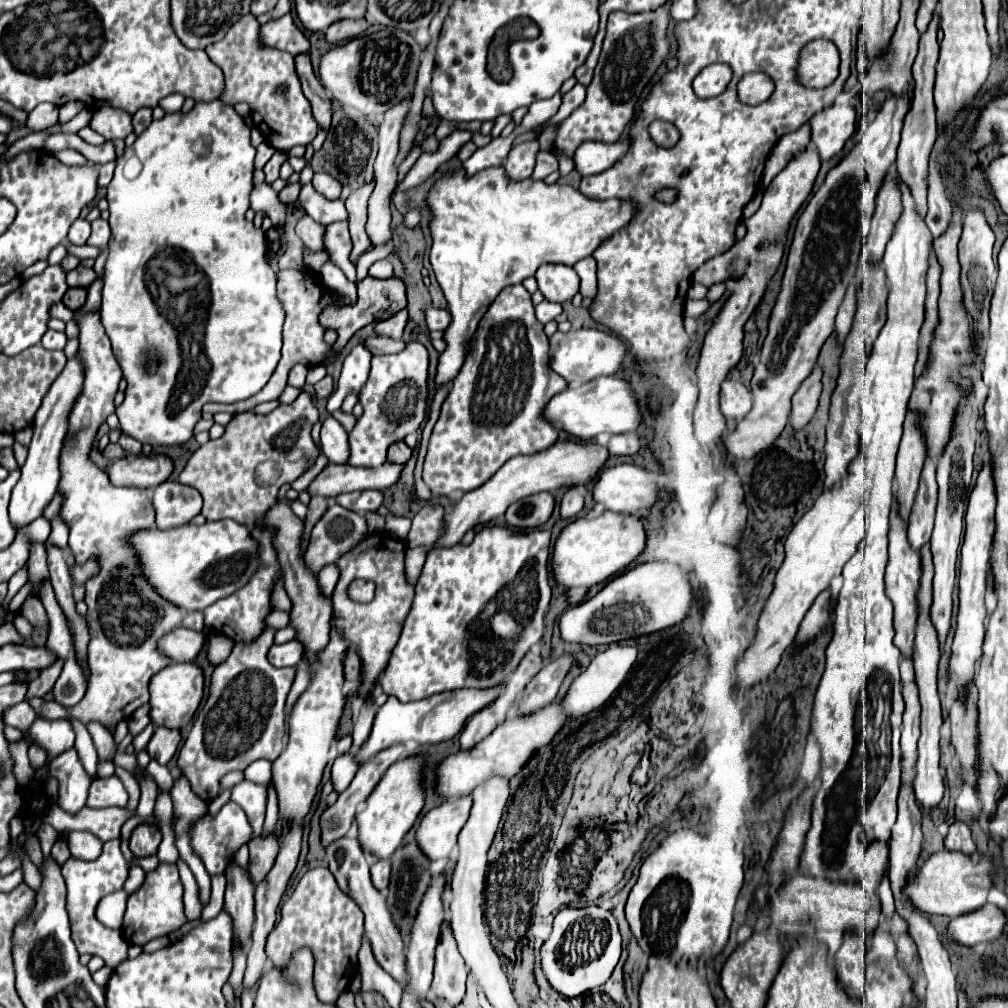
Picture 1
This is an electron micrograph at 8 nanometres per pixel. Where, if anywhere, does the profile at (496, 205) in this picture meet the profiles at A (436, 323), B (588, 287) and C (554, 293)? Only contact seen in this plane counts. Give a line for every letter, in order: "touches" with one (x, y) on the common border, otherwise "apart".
A: touches (451, 317)
B: touches (581, 259)
C: touches (552, 263)

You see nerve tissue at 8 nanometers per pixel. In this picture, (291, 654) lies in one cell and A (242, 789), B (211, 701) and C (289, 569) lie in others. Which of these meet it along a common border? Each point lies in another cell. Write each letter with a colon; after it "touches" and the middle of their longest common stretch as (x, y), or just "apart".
A: apart
B: touches (272, 664)
C: touches (301, 643)

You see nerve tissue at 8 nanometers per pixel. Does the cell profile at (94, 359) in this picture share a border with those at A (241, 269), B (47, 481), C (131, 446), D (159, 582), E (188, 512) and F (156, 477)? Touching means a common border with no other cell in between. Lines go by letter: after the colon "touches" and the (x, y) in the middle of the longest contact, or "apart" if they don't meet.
A: touches (110, 343)
B: touches (67, 421)
C: apart
D: touches (142, 574)
E: touches (153, 508)
F: touches (124, 486)

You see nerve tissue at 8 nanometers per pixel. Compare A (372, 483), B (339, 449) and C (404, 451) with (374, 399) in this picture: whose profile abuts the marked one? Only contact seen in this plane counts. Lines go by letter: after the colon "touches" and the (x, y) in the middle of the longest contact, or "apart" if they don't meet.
A: touches (366, 467)
B: touches (348, 447)
C: touches (391, 445)

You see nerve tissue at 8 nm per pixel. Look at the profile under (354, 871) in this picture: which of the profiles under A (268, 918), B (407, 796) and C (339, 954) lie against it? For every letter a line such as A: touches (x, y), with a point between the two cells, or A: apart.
A: apart
B: touches (362, 850)
C: touches (350, 897)

